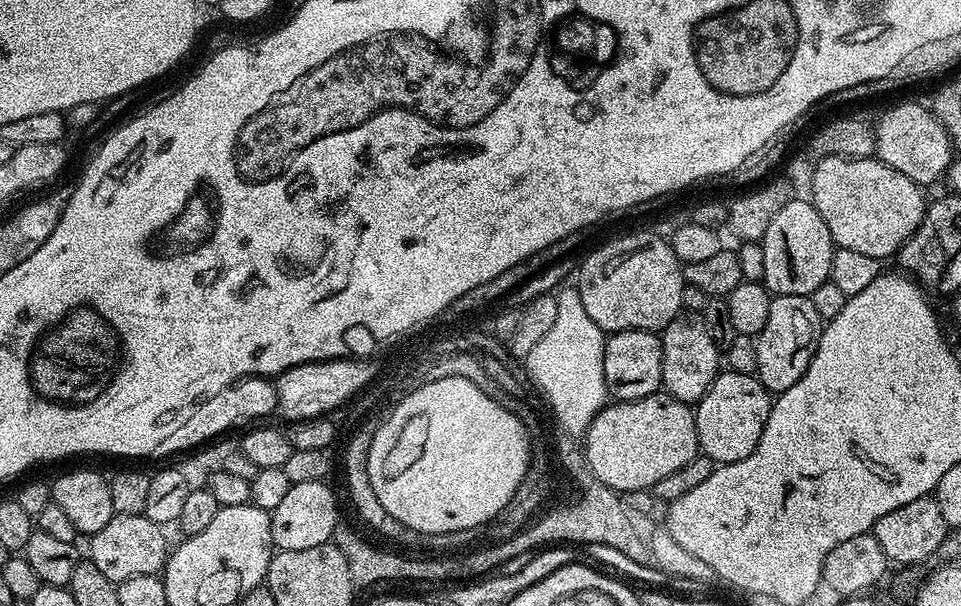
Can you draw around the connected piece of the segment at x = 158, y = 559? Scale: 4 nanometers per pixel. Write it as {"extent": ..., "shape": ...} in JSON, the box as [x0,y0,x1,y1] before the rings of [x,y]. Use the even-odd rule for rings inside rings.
{"extent":[87,514,170,585],"shape":[[[116,514],[87,541],[87,559],[91,560],[106,578],[114,585],[121,584],[126,578],[154,576],[163,573],[170,555],[170,543],[164,537],[165,529],[161,525],[150,522],[148,516],[138,514]]]}

